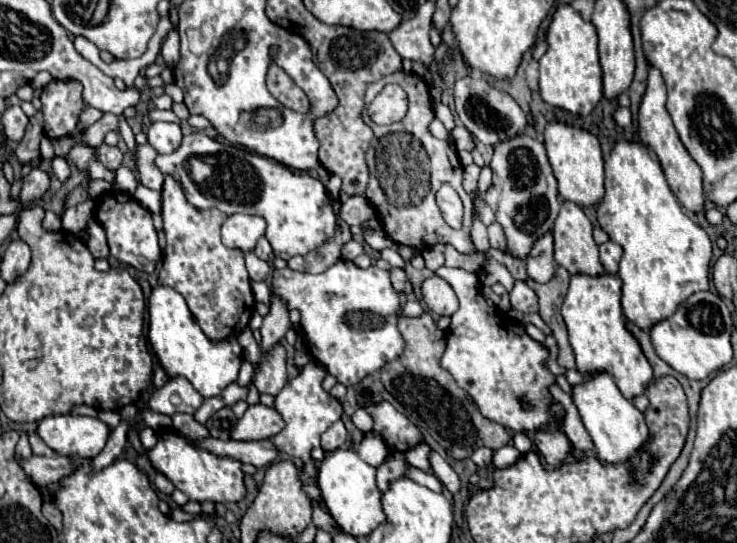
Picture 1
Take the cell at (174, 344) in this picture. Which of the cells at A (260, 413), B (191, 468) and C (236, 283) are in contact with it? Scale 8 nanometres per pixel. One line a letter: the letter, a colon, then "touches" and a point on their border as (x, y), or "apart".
A: apart
B: apart
C: touches (193, 315)

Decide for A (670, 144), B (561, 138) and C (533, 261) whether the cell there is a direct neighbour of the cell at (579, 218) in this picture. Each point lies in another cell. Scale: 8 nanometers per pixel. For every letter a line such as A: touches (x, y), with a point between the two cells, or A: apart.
A: apart
B: touches (571, 201)
C: touches (553, 248)

